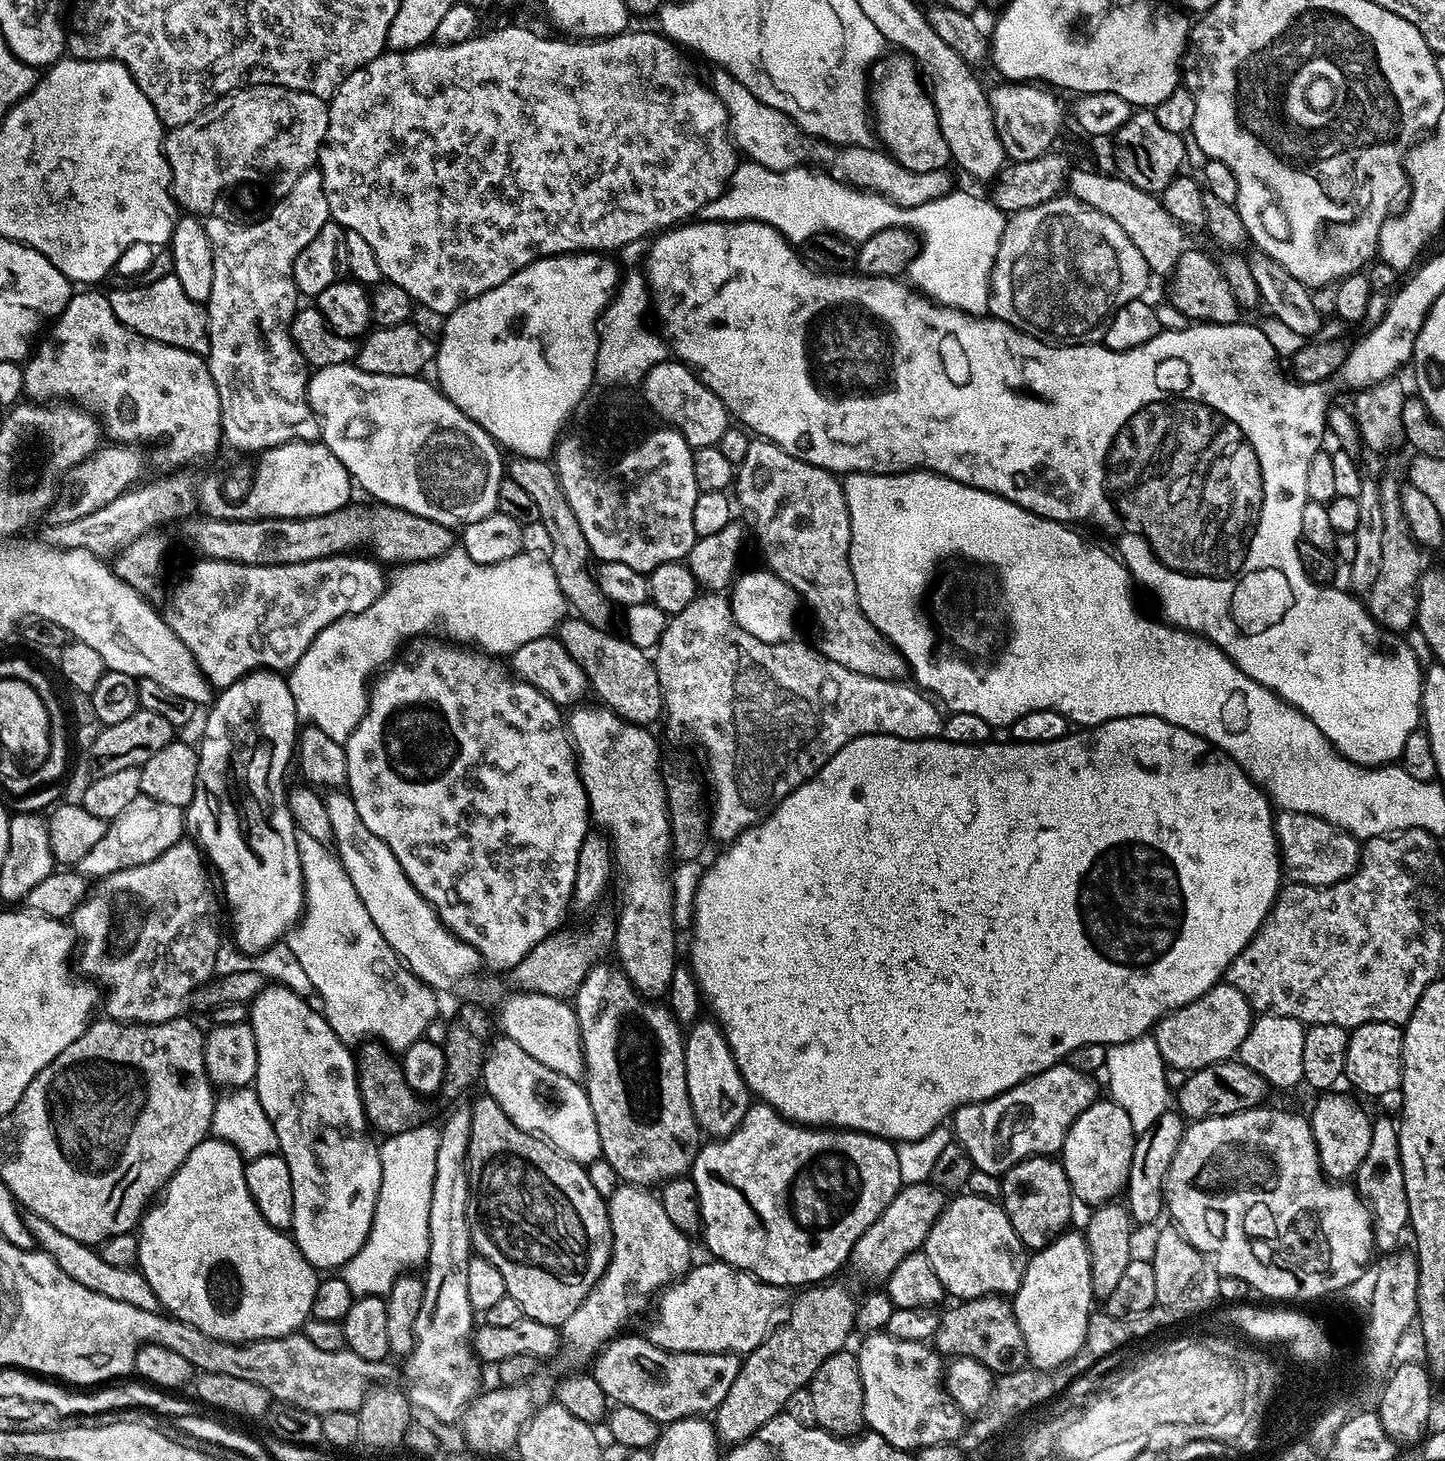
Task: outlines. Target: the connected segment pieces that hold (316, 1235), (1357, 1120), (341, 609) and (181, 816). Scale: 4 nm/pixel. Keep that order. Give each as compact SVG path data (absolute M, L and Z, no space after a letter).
M273 983L266 986L250 1001L250 1023L254 1042L258 1050L258 1070L254 1081L254 1090L262 1102L262 1110L266 1110L266 1118L274 1126L278 1134L279 1155L283 1156L286 1166L290 1170L292 1179L292 1193L294 1194L294 1210L292 1211L291 1235L294 1237L296 1244L302 1250L302 1254L317 1270L336 1270L343 1266L354 1254L358 1254L360 1247L366 1242L370 1234L370 1226L374 1218L374 1210L378 1202L378 1192L382 1182L382 1162L380 1161L380 1150L377 1141L372 1141L368 1137L370 1125L368 1119L364 1116L364 1103L360 1097L360 1081L358 1079L358 1060L347 1043L342 1039L341 1033L333 1025L328 1023L323 1011L314 1009L308 1005L309 1001L303 996L292 992L281 984Z
M1328 1090L1317 1096L1320 1097L1312 1108L1310 1123L1316 1152L1320 1156L1320 1167L1324 1169L1325 1177L1344 1182L1355 1177L1362 1158L1366 1158L1366 1150L1370 1150L1373 1117L1360 1109L1358 1101L1347 1100L1340 1090Z
M343 554L322 557L320 560L302 561L297 564L290 565L246 565L239 564L230 560L212 560L197 559L197 564L188 572L188 577L177 586L172 592L172 609L163 613L164 621L170 626L170 630L174 630L174 634L178 634L178 638L190 650L190 654L195 658L196 664L200 668L200 672L204 679L212 685L213 689L223 690L229 688L234 682L238 682L242 677L247 676L250 672L264 669L270 672L287 673L298 662L298 658L302 658L302 654L306 652L310 646L310 642L314 637L322 631L326 626L330 626L330 622L334 622L338 618L347 616L353 612L361 612L369 608L373 602L383 594L386 587L386 572L384 572L379 563L375 559L362 556L364 554Z
M141 794L134 798L115 820L109 821L106 834L97 845L86 852L84 858L79 860L76 870L85 877L99 878L116 873L118 869L145 865L183 839L185 832L186 814L182 808L152 800Z

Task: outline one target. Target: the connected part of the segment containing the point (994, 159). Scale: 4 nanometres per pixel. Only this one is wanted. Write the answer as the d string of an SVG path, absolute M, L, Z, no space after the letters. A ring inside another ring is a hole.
M956 52L953 56L938 56L938 74L931 77L930 99L954 164L976 180L995 181L1006 167L1006 157L998 138L1000 128L992 117L992 104L975 74Z

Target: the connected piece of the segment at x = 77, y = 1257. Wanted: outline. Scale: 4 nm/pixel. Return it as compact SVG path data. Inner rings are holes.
M30 1211L23 1213L26 1230L30 1230L32 1243L39 1251L45 1252L51 1260L74 1282L86 1286L86 1290L94 1290L94 1294L102 1294L106 1298L114 1298L114 1302L126 1302L126 1306L138 1306L138 1310L160 1312L161 1307L154 1290L150 1290L150 1282L146 1282L144 1273L139 1267L112 1266L106 1262L95 1247L78 1242L78 1238L70 1238L70 1234L62 1234L58 1226L46 1222L38 1214Z

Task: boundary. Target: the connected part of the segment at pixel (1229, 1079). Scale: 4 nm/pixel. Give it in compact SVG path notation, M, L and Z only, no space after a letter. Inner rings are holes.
M1231 1058L1218 1064L1210 1064L1196 1071L1189 1071L1183 1078L1184 1085L1175 1089L1174 1104L1185 1121L1209 1120L1215 1116L1229 1116L1245 1112L1247 1108L1258 1108L1265 1103L1270 1085L1254 1070Z

